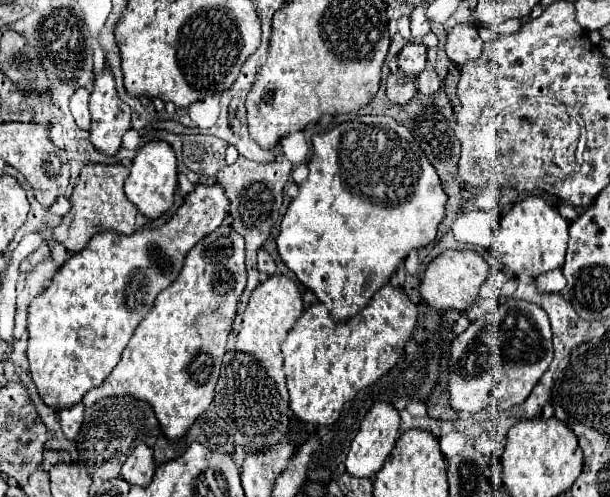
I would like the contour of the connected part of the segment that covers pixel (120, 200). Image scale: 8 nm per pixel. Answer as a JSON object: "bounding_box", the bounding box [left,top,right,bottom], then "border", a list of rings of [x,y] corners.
{"bounding_box":[52,163,138,253],"border":[[[88,163],[84,165],[80,179],[70,197],[70,211],[62,219],[62,223],[52,229],[52,239],[62,243],[68,251],[76,253],[86,247],[92,235],[100,231],[116,231],[116,233],[132,233],[134,231],[134,217],[138,209],[128,201],[124,193],[124,181],[128,177],[128,167],[124,165],[102,165],[102,163]]]}

